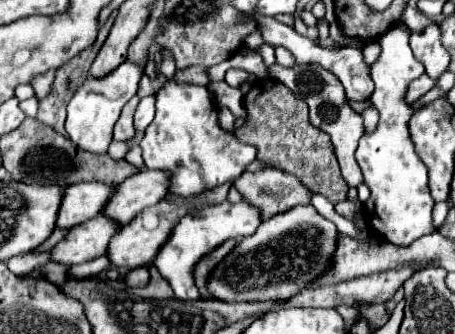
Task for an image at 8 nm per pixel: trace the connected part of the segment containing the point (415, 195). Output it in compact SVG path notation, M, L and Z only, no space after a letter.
M390 29L390 33L380 39L380 45L382 55L372 65L372 79L376 89L370 97L374 107L380 111L380 119L376 131L364 133L356 149L356 161L364 173L364 183L370 189L370 199L362 205L362 209L364 221L378 237L392 245L408 247L418 237L436 231L432 225L434 201L428 189L428 169L414 151L414 143L410 139L408 121L414 115L414 109L406 101L404 93L410 81L424 73L424 65L412 55L404 29Z

